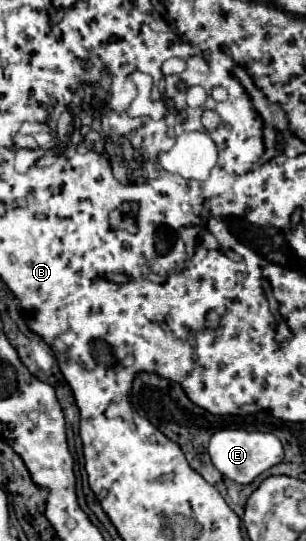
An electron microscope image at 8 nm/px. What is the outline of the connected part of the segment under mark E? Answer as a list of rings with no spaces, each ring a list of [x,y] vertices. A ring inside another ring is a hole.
[[[219,430],[211,436],[207,448],[213,466],[229,480],[237,484],[251,484],[257,476],[267,472],[269,468],[281,464],[283,446],[275,434],[267,432],[247,432],[247,430]]]

